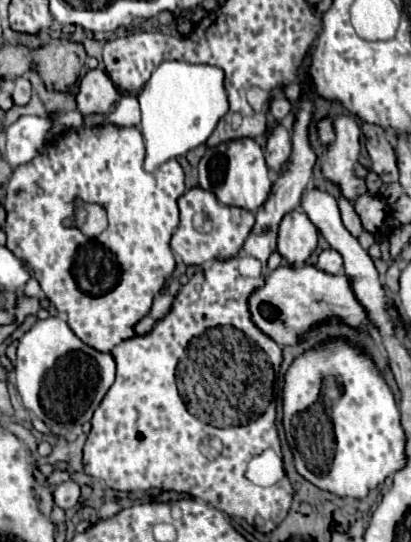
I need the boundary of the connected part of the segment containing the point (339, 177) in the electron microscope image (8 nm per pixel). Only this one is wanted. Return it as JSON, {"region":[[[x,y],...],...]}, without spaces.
{"region":[[[336,115],[332,119],[332,127],[336,137],[328,145],[326,161],[322,161],[322,173],[326,179],[340,185],[340,191],[348,201],[354,201],[358,195],[366,193],[364,181],[354,175],[354,165],[360,155],[360,127],[348,115]]]}

